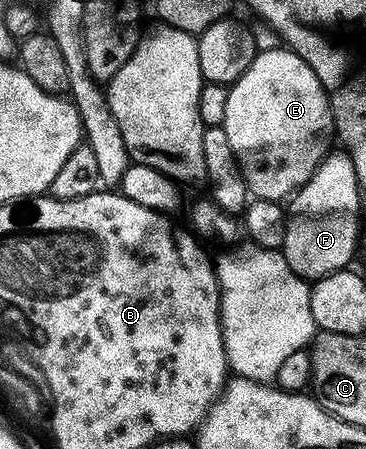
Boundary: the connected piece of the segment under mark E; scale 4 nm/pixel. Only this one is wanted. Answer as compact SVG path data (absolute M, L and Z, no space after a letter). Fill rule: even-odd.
M263 48L256 59L252 59L252 67L240 75L235 85L229 86L227 111L221 126L228 135L228 143L232 143L247 190L257 200L282 203L298 192L298 188L314 174L314 168L323 157L331 152L330 137L332 141L335 132L330 100L320 79L316 79L316 71L312 71L312 67L308 67L308 63L304 63L304 59L291 49L277 48Z

